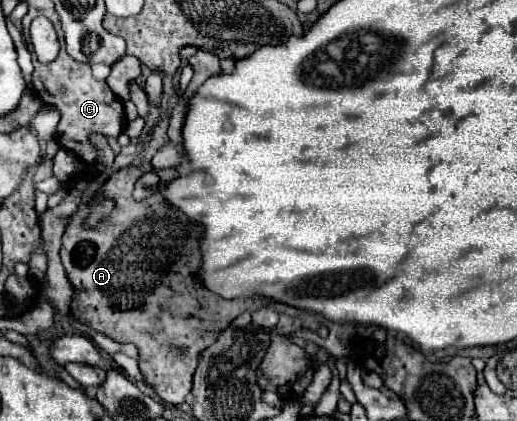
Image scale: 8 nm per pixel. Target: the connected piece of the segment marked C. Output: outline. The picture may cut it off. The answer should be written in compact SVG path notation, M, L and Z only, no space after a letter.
M60 50L60 56L50 64L40 64L38 60L34 60L32 88L44 104L54 106L62 112L62 120L58 124L58 142L78 158L98 158L98 150L90 142L92 132L118 138L126 124L122 100L116 98L108 84L94 82L90 64L80 64L72 60L66 50Z

